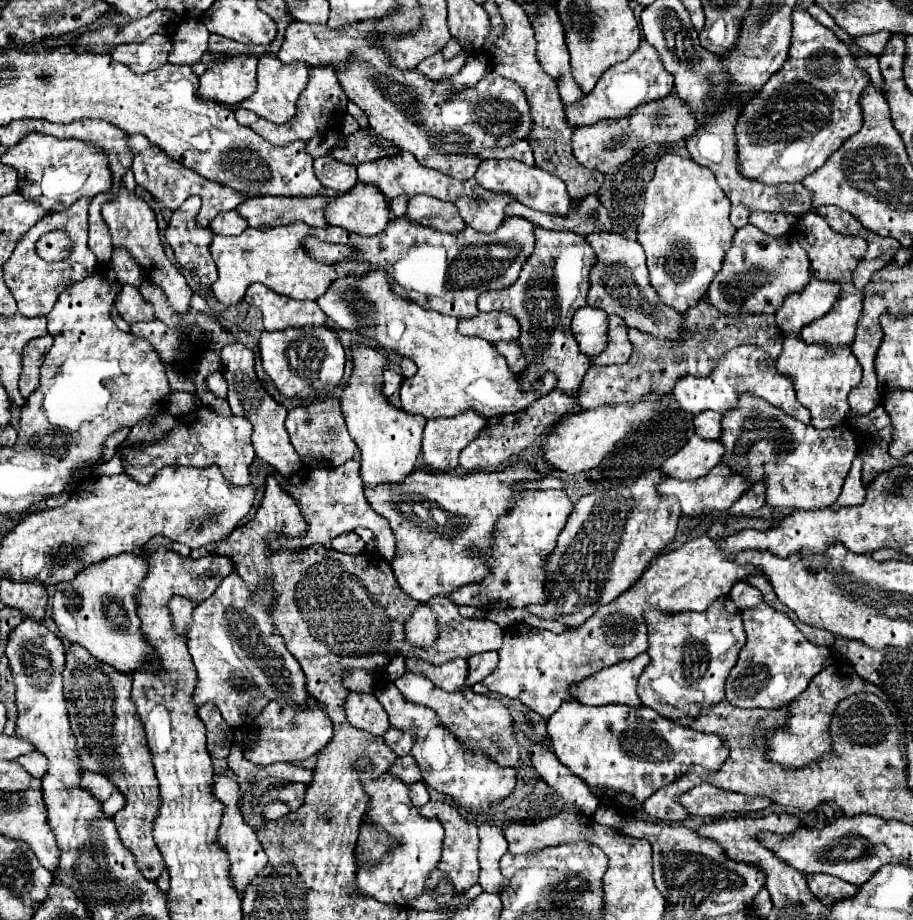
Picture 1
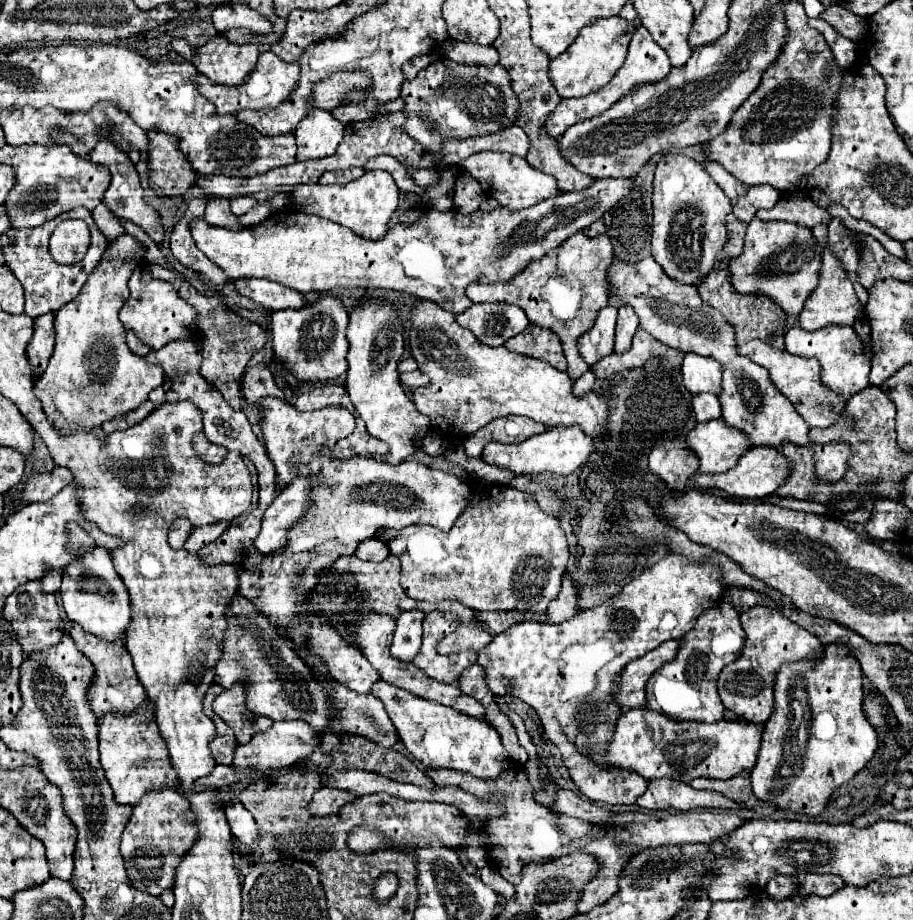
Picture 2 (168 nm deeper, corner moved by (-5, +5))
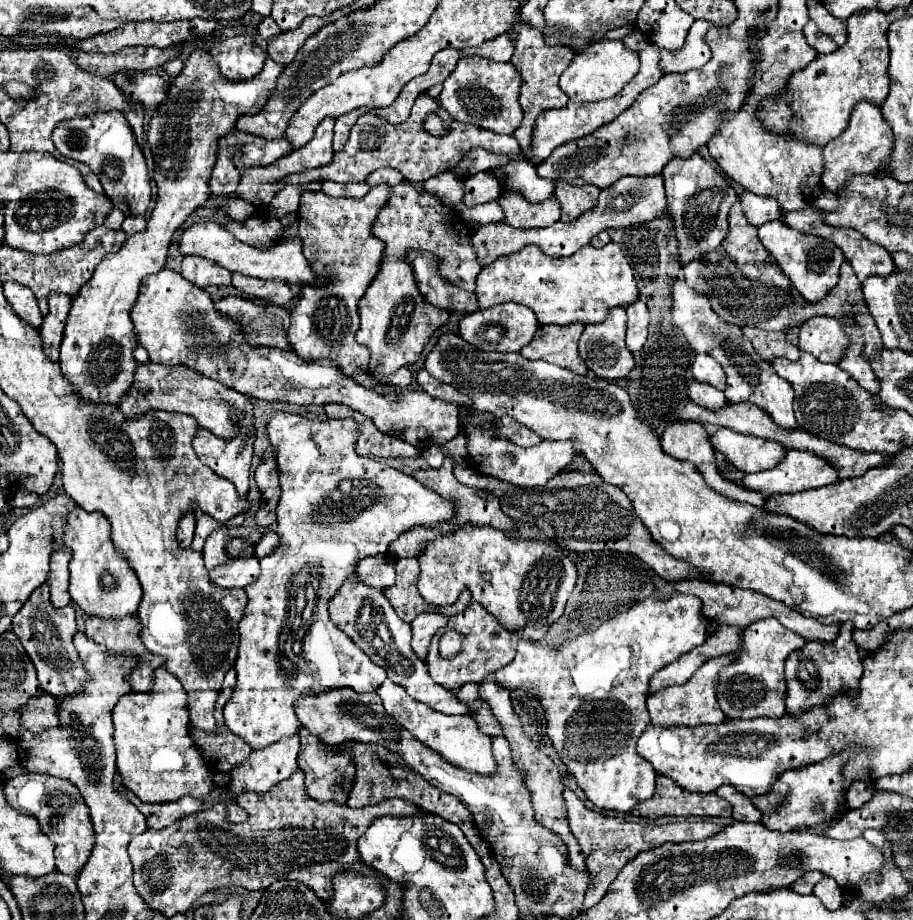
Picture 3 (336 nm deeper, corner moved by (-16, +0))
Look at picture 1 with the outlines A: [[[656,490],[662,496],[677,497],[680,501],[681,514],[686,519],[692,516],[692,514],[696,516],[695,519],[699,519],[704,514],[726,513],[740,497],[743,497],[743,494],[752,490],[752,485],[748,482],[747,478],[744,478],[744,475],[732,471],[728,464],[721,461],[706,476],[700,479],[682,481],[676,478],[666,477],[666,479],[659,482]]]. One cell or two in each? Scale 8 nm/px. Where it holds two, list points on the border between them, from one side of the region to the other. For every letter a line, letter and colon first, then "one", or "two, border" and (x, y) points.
A: one

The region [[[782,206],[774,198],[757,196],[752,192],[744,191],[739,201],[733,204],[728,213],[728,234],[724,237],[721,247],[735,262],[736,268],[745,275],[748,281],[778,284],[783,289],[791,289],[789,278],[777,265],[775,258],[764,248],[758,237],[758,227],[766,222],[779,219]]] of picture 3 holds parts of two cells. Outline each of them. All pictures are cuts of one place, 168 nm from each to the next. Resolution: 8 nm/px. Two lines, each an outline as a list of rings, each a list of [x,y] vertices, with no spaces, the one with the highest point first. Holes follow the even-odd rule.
[[[744,191],[739,196],[746,219],[752,226],[760,227],[771,220],[779,219],[782,206],[774,198],[757,196],[752,192]]]
[[[739,201],[733,204],[731,210],[728,213],[728,234],[724,237],[721,247],[728,253],[731,260],[735,262],[736,268],[745,275],[748,281],[751,282],[763,282],[778,284],[783,289],[791,289],[792,285],[789,278],[781,270],[780,266],[777,265],[775,258],[764,248],[762,242],[758,237],[758,227],[752,226]]]

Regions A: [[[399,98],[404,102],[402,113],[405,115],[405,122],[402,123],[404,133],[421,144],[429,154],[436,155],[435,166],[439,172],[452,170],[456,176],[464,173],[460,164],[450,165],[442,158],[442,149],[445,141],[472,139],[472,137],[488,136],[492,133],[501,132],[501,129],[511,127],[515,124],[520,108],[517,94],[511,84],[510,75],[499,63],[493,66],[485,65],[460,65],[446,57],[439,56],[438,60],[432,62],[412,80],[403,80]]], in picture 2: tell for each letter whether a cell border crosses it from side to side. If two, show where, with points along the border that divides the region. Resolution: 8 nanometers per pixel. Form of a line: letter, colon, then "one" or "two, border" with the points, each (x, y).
A: one

